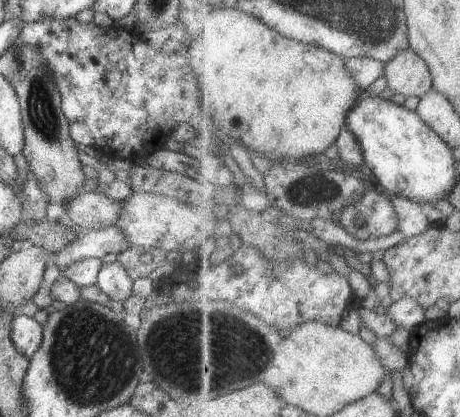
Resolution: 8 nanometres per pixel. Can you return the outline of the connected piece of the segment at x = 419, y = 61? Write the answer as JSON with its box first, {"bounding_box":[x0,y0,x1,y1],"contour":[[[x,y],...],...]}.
{"bounding_box":[386,47,434,97],"contour":[[[413,47],[386,64],[387,85],[396,94],[423,97],[434,87],[434,75],[428,61]]]}

